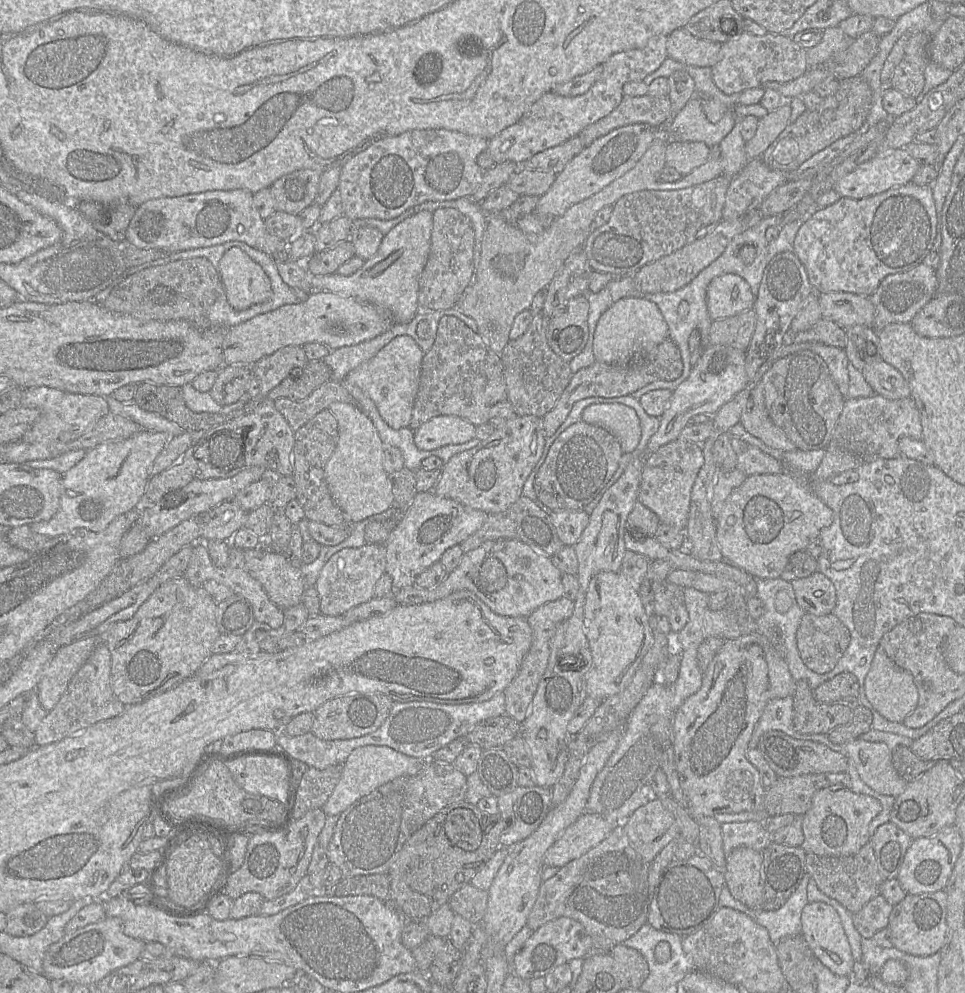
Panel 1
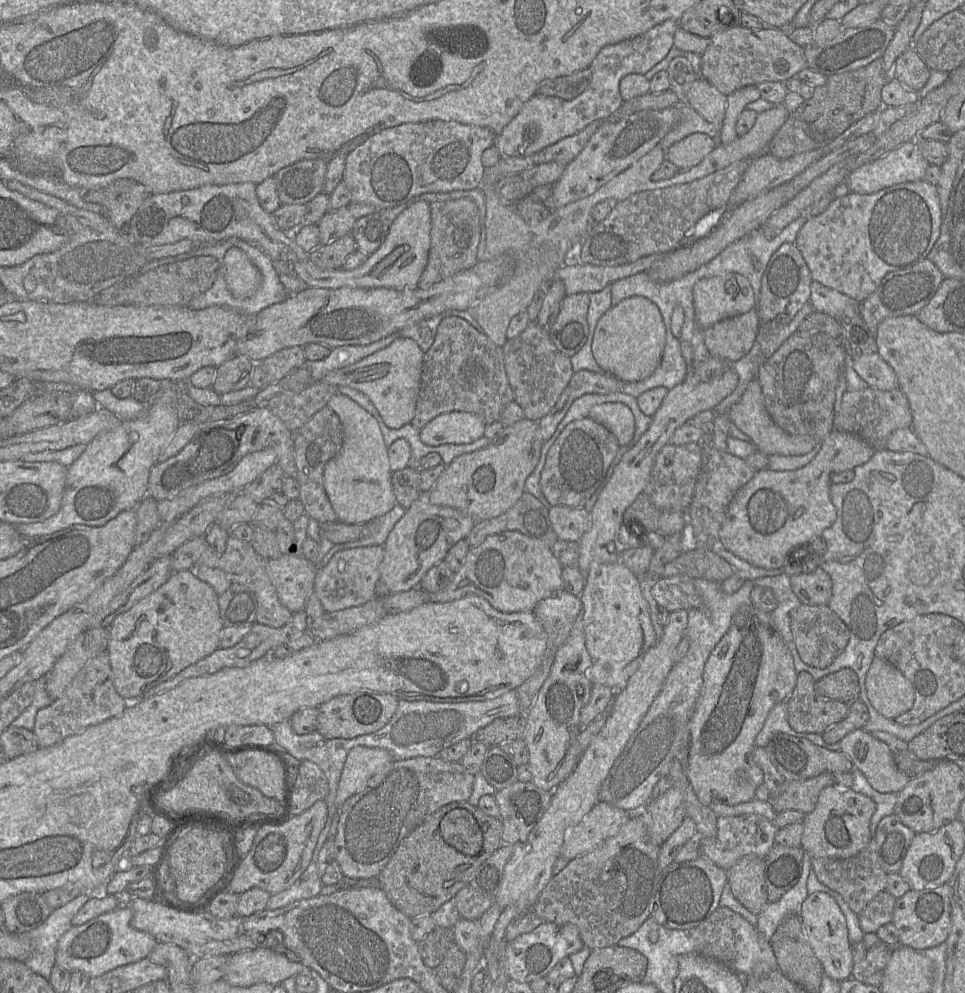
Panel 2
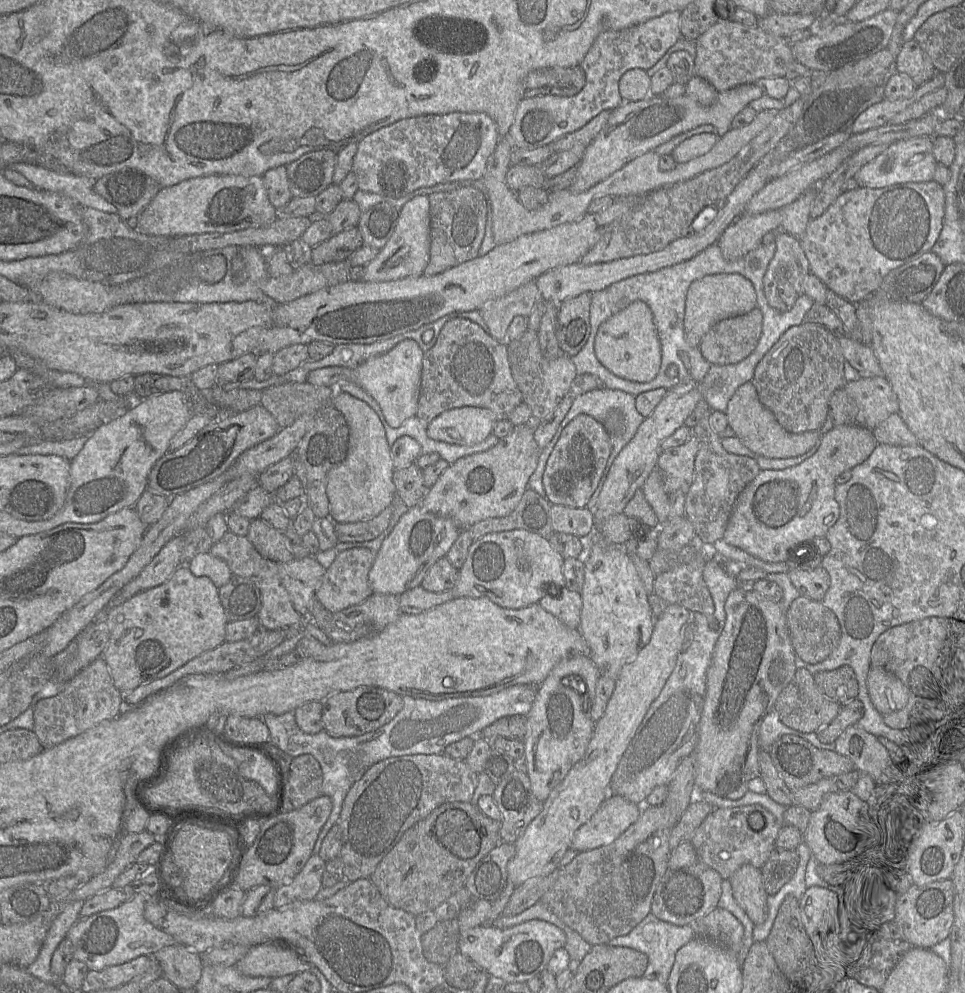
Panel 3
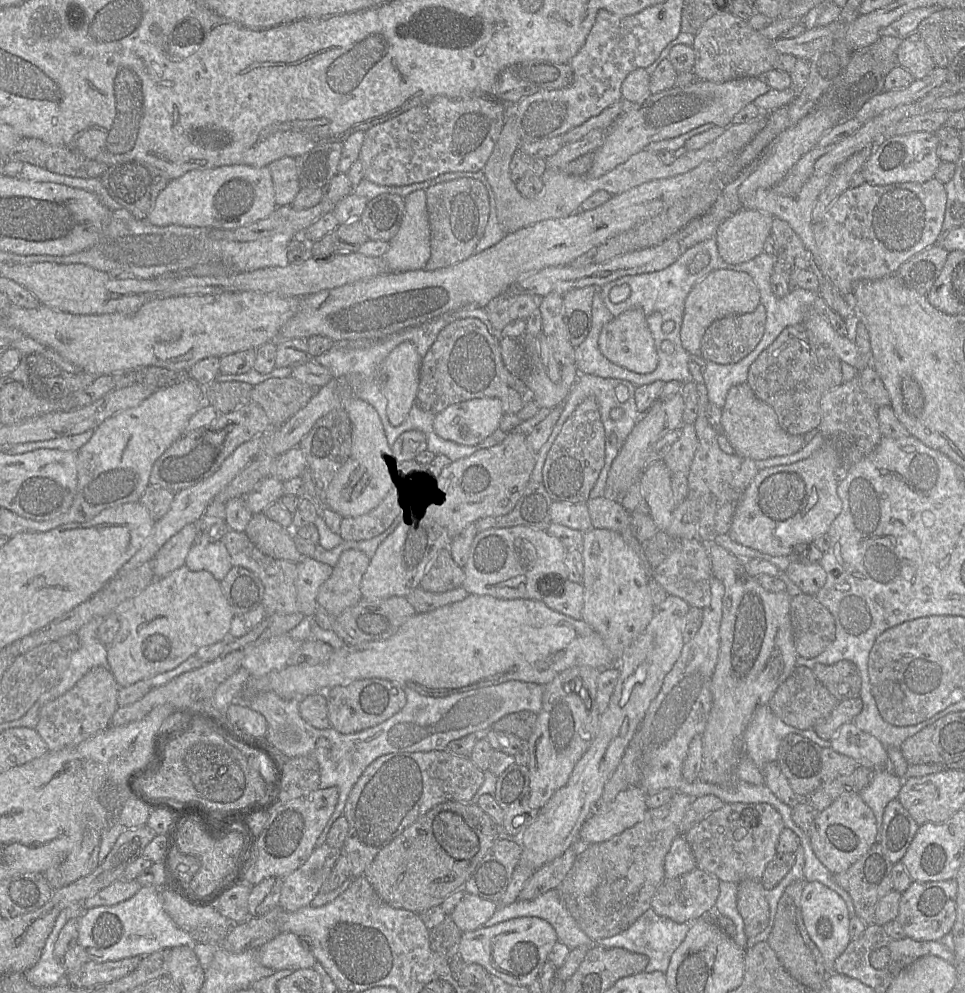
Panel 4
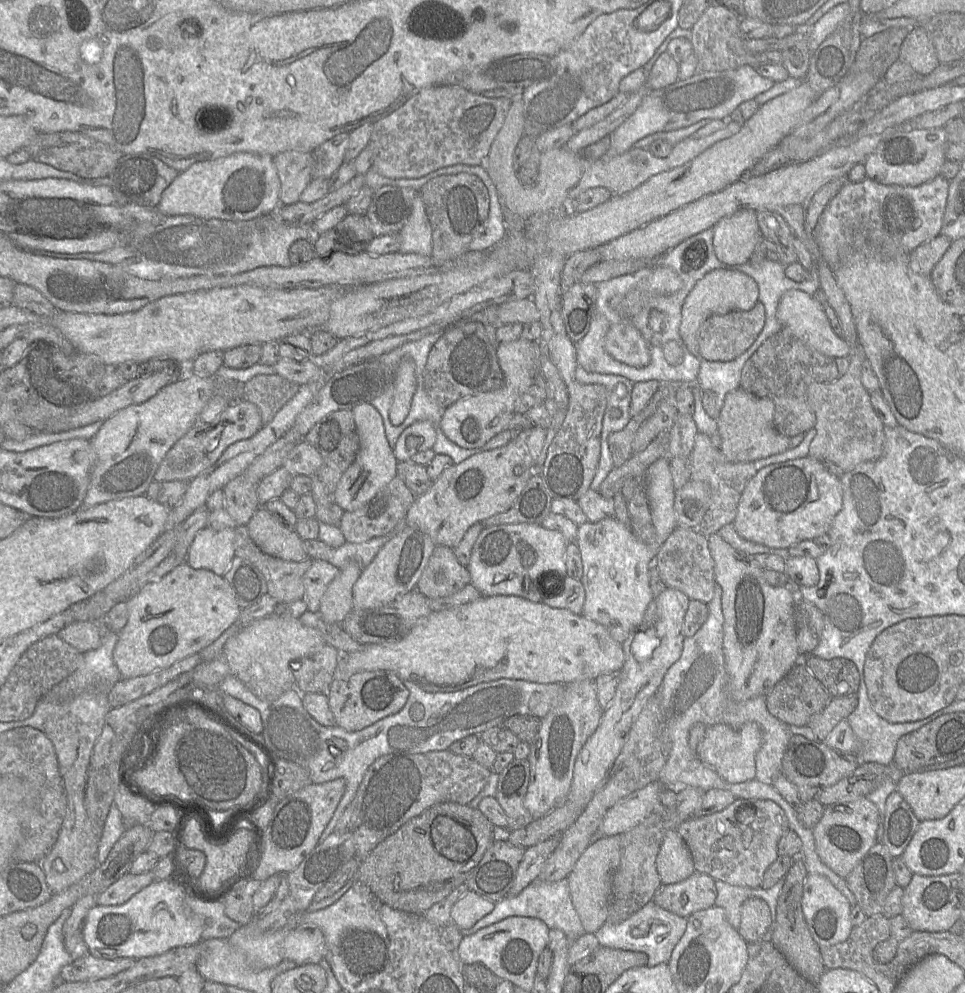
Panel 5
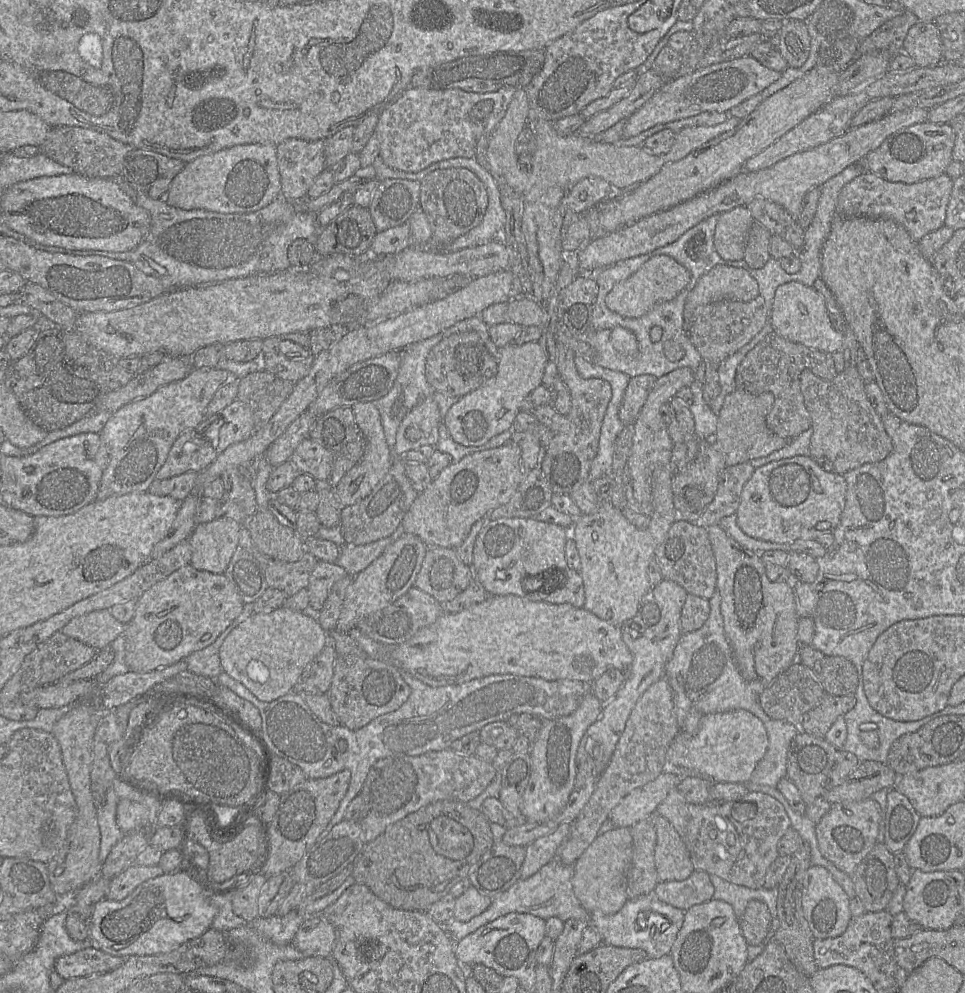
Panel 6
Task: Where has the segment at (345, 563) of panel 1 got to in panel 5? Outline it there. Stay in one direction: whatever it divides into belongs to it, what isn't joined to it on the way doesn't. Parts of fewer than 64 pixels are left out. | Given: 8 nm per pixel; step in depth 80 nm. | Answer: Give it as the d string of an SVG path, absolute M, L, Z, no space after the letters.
M351 560L340 568L339 574L328 585L319 609L326 624L341 624L353 610L353 586L363 569L356 560Z

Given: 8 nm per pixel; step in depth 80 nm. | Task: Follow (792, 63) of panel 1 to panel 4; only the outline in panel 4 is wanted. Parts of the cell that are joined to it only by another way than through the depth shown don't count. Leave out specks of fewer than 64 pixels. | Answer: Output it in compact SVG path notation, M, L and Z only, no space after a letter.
M730 12L718 13L704 22L694 35L693 46L695 63L693 72L697 79L715 83L723 83L744 77L758 77L760 74L775 68L775 60L779 52L774 48L773 41L755 31L747 21L734 16Z

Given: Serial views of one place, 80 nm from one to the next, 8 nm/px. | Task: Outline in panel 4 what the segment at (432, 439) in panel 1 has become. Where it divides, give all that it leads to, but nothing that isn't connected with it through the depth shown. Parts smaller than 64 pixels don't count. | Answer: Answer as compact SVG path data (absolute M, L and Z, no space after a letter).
M474 398L452 404L438 413L434 430L445 440L475 446L499 429L503 415L498 398Z

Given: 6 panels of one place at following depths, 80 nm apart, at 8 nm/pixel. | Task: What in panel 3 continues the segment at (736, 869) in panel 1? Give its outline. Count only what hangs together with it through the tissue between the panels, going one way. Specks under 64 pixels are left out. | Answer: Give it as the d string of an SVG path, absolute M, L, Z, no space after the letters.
M751 864L740 866L729 878L734 899L757 925L768 915L767 894L762 880L761 869Z

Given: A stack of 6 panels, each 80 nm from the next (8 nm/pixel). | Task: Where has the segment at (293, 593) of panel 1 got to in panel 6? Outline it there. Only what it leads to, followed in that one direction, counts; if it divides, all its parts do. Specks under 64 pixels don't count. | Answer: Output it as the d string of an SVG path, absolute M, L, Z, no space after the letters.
M318 561L309 577L309 606L320 611L332 586L347 575L347 571L336 563Z

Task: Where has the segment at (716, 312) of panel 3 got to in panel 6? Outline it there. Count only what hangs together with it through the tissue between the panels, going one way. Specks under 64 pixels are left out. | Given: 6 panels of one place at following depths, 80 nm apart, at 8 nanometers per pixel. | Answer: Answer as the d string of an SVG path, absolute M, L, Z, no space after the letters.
M729 266L714 267L697 281L695 287L687 296L683 313L686 332L687 325L692 323L693 313L697 308L724 299L748 302L758 295L757 282L745 270Z

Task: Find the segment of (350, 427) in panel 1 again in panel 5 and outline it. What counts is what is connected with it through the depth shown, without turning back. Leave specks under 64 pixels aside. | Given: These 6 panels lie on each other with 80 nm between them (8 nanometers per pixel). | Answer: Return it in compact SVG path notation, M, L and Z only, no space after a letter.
M368 402L356 405L352 408L352 412L360 439L360 448L355 461L343 473L332 494L333 501L343 511L355 511L361 508L397 476L398 460L389 445L380 412Z

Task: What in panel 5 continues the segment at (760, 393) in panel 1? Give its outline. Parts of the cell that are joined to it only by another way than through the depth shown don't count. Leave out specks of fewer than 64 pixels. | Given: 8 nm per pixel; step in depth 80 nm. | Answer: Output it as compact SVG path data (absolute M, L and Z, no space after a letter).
M742 388L726 394L717 425L721 438L719 450L728 461L754 462L790 449L790 438L774 428L774 410L775 405L771 399L756 397Z

